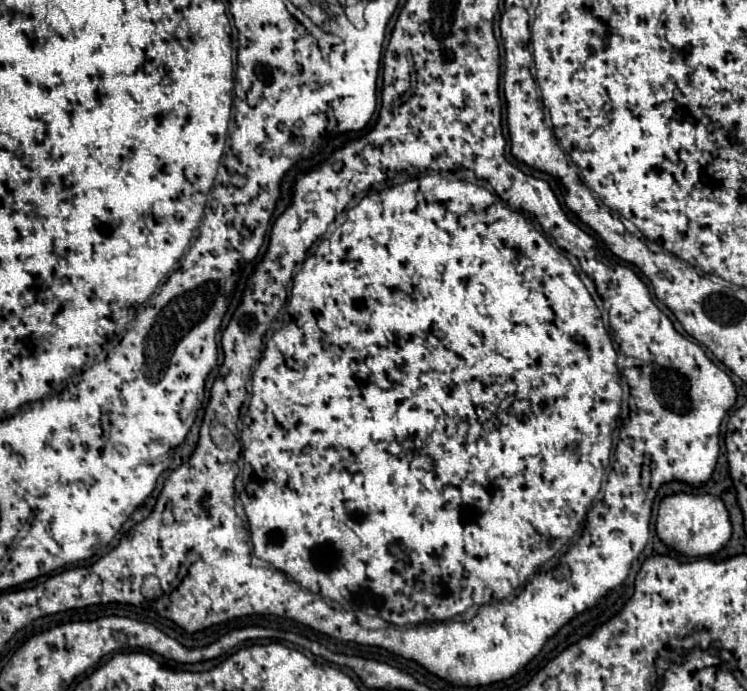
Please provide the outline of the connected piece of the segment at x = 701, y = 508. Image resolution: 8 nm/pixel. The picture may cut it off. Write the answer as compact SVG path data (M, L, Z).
M677 493L661 501L657 513L657 537L677 553L687 557L709 557L727 545L731 539L729 513L719 497Z

